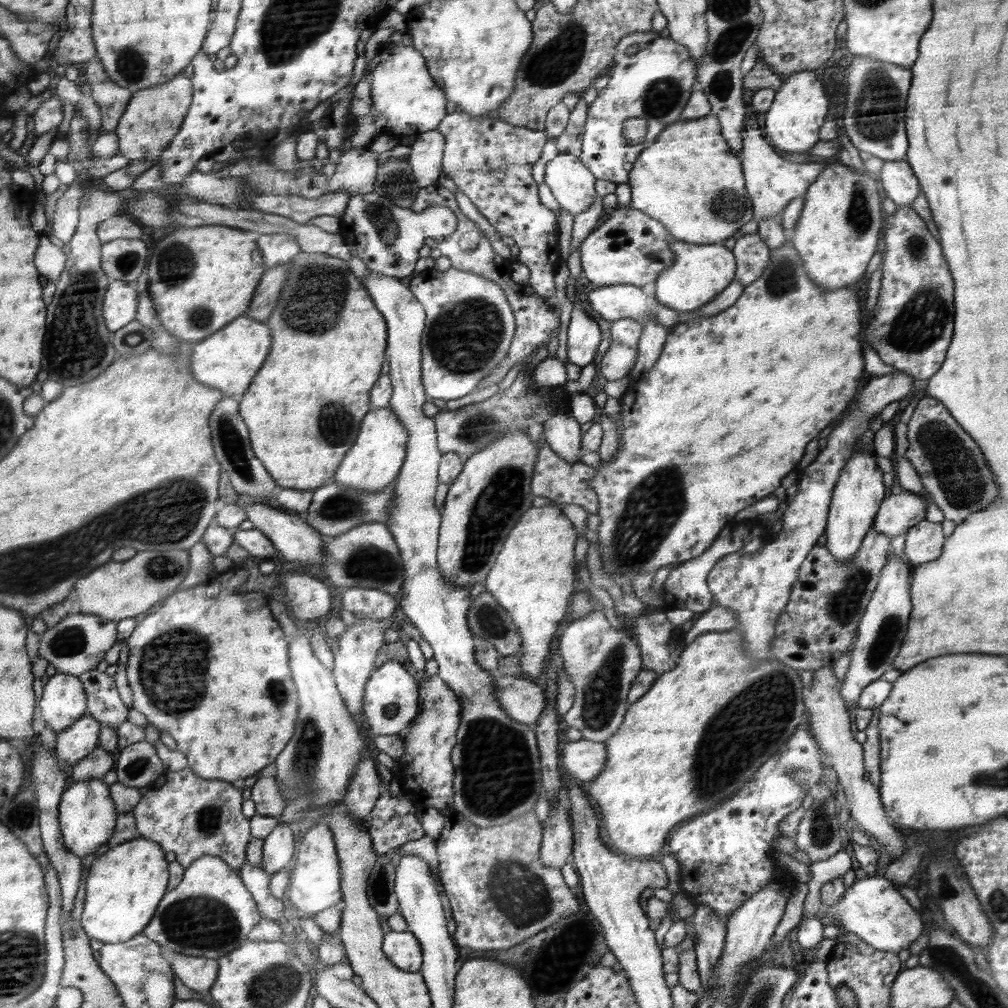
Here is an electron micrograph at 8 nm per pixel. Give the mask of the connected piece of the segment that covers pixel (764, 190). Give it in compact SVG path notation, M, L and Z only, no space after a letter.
M755 113L750 114L747 132L744 132L744 149L739 153L743 174L746 177L748 196L755 206L756 222L776 216L791 200L803 197L808 187L817 180L818 174L827 166L827 163L794 163L785 160L764 141L762 131L762 118Z

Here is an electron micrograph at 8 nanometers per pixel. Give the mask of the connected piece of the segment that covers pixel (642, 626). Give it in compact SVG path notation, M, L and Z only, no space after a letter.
M665 608L636 618L630 632L642 646L644 669L654 670L660 675L676 667L676 660L670 656L674 626L668 620Z

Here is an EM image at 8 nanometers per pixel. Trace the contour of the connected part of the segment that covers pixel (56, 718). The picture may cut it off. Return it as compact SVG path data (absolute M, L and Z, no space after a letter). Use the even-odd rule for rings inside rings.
M56 673L45 685L40 708L46 724L60 736L88 714L89 700L84 681L73 674Z

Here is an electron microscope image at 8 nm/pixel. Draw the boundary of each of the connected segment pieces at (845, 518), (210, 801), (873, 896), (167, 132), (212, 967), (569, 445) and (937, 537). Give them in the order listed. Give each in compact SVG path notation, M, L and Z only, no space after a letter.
M862 450L856 452L836 481L830 515L827 517L827 530L824 534L827 539L825 548L836 561L840 561L840 564L848 566L855 559L867 532L875 525L876 512L880 511L880 504L883 504L884 498L886 488L882 482L882 472L874 462L874 456Z
M190 766L179 771L168 769L160 774L160 778L142 795L142 801L132 811L137 816L138 828L143 837L162 843L166 852L175 852L177 861L186 868L190 868L199 858L212 855L223 858L240 871L248 863L248 843L254 838L250 836L248 816L242 812L242 793L242 789L236 788L232 782L204 778Z
M860 874L854 883L842 893L842 897L832 903L826 911L830 921L840 922L846 931L856 934L858 938L881 951L899 953L909 950L920 932L922 932L922 920L918 911L910 904L906 904L906 898L900 896L894 886L888 882L888 878L882 874Z
M182 73L176 79L135 93L131 106L128 107L117 134L120 140L120 152L130 160L154 158L160 160L164 151L179 136L184 121L188 118L194 100L192 78Z
M175 953L172 965L176 976L192 990L210 994L219 979L219 960L206 956L184 956Z
M571 414L568 415L554 415L548 419L548 422L543 424L543 441L548 443L551 449L558 455L563 457L570 463L581 460L581 452L583 450L583 435L580 430L579 421L575 419Z
M924 519L906 531L906 548L904 557L914 564L930 563L943 554L946 546L941 522L928 522Z

